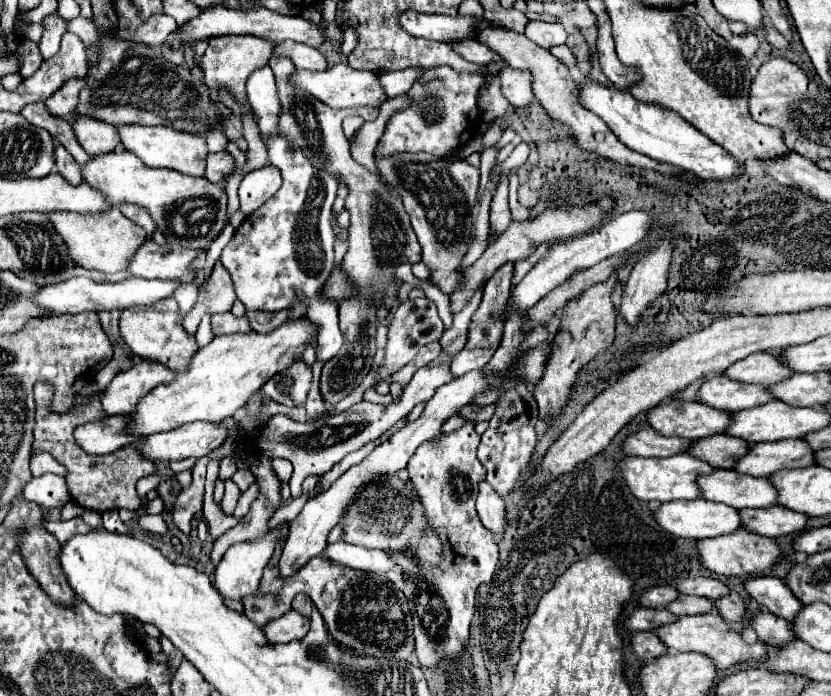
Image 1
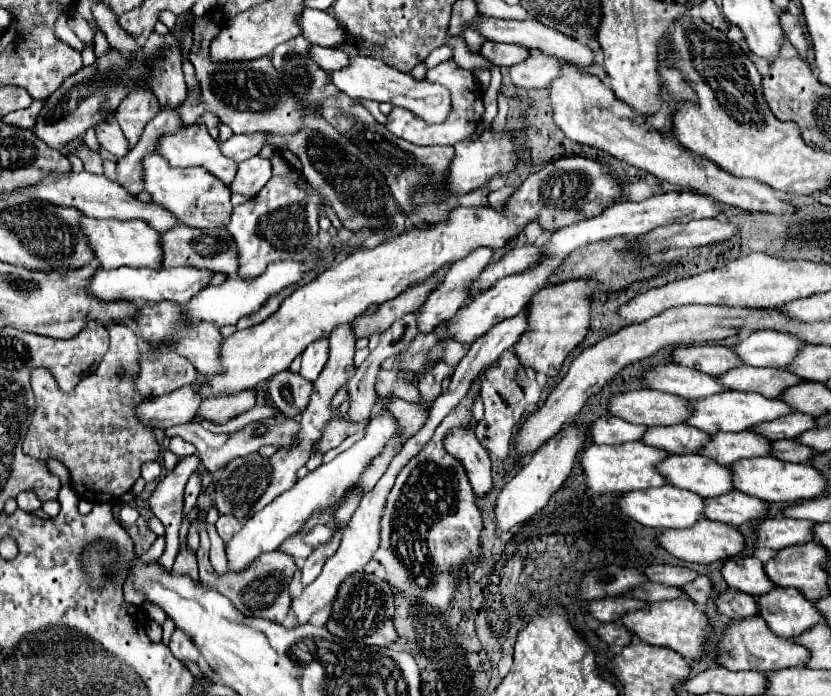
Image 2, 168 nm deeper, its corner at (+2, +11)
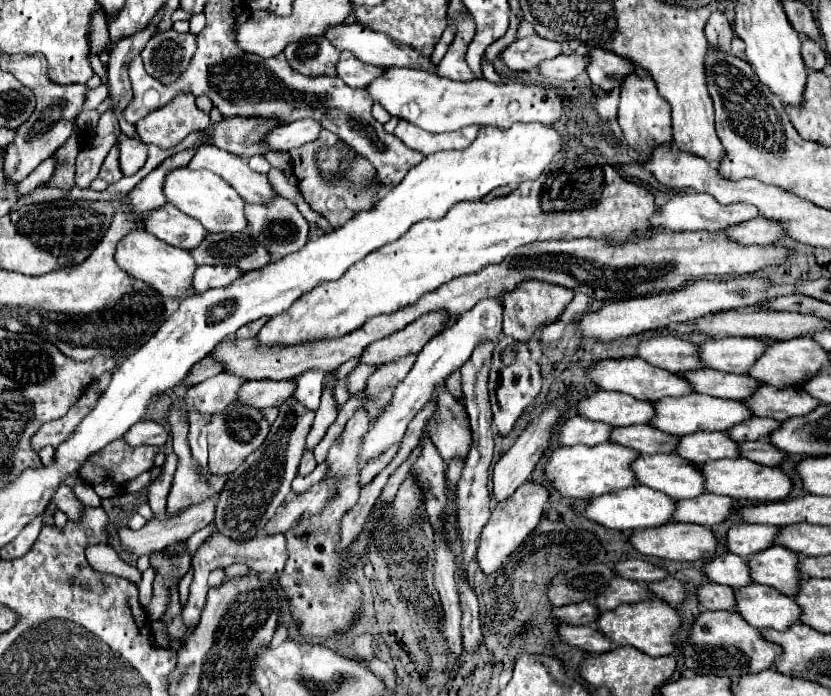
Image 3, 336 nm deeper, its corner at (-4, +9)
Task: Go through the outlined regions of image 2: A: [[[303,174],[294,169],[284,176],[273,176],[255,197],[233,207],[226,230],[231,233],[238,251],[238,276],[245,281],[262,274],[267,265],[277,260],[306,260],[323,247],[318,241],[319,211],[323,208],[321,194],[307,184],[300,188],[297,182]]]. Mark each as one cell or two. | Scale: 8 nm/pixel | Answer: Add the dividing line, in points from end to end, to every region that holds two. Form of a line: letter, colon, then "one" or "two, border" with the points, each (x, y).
A: one

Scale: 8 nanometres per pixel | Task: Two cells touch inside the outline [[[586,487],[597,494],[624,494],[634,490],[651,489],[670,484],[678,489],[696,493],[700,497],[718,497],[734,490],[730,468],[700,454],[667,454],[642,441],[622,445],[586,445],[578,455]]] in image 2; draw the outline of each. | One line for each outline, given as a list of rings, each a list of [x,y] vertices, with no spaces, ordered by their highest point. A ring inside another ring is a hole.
[[[642,441],[623,443],[622,445],[586,445],[578,455],[581,469],[584,473],[586,487],[597,494],[624,494],[634,490],[651,489],[667,485],[662,475],[656,472],[656,466],[663,458],[668,457],[666,451],[661,451]]]
[[[668,454],[656,466],[656,472],[678,489],[700,497],[718,497],[734,490],[730,468],[700,454]]]

